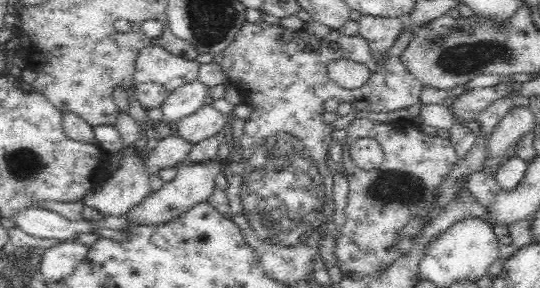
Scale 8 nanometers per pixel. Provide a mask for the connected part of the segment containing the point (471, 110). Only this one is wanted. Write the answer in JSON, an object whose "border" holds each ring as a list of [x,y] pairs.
{"border":[[[507,79],[497,83],[495,86],[478,87],[465,91],[454,99],[454,114],[467,122],[470,120],[475,121],[477,114],[485,110],[489,104],[507,97],[516,83]]]}

